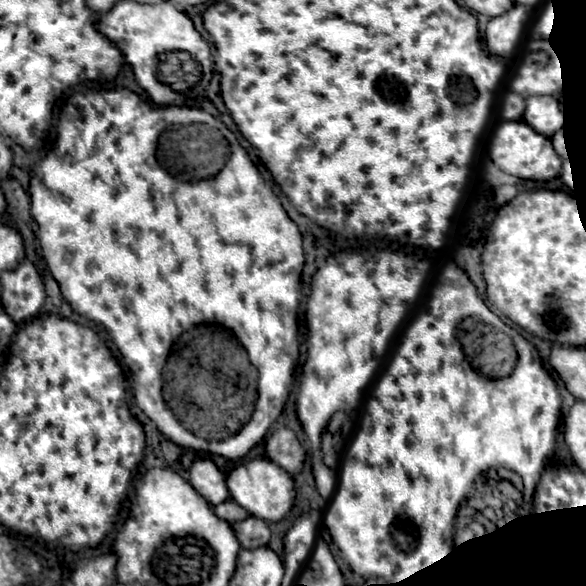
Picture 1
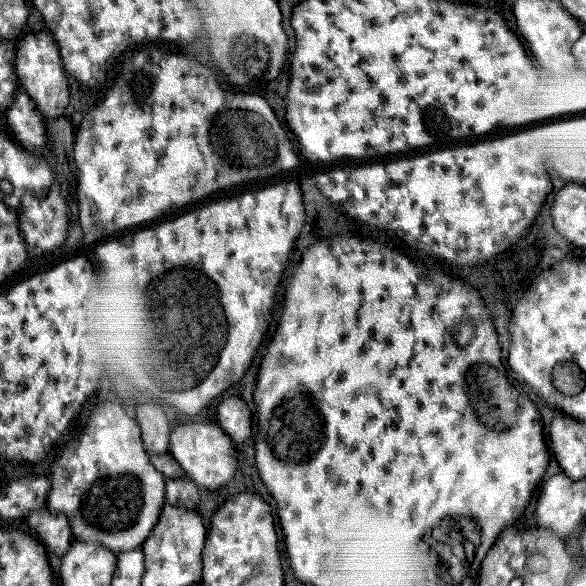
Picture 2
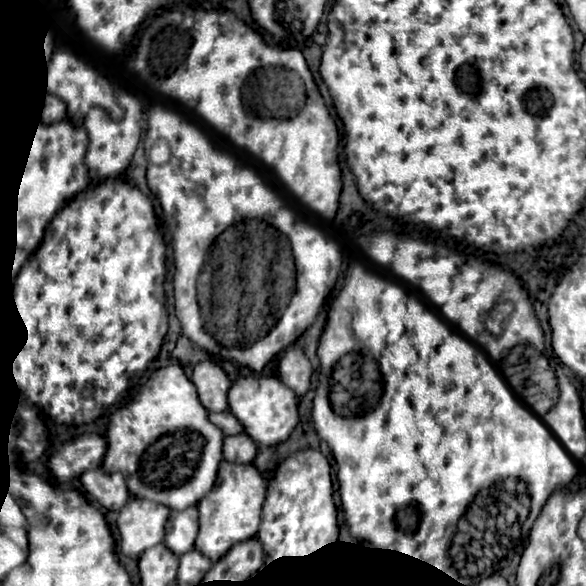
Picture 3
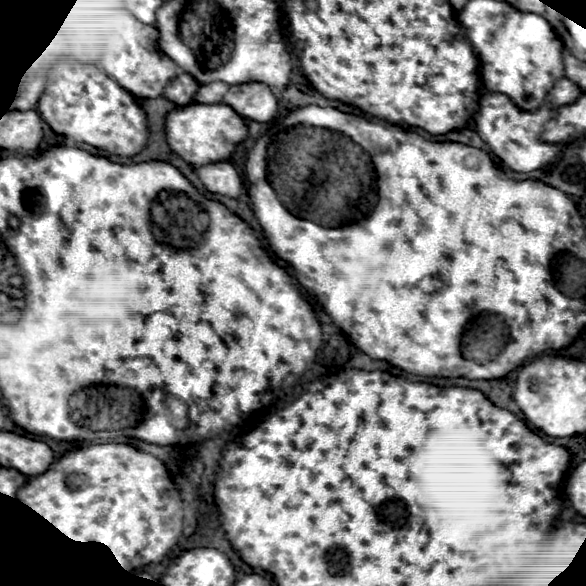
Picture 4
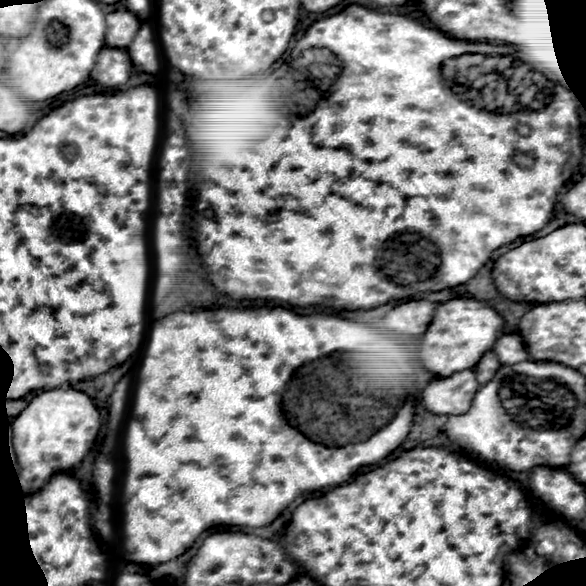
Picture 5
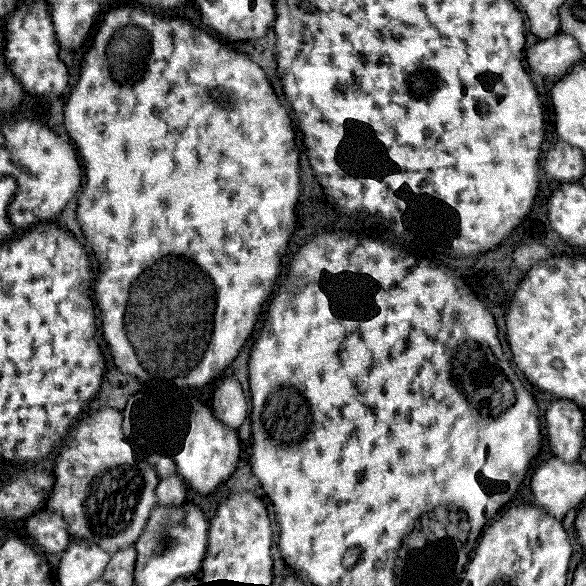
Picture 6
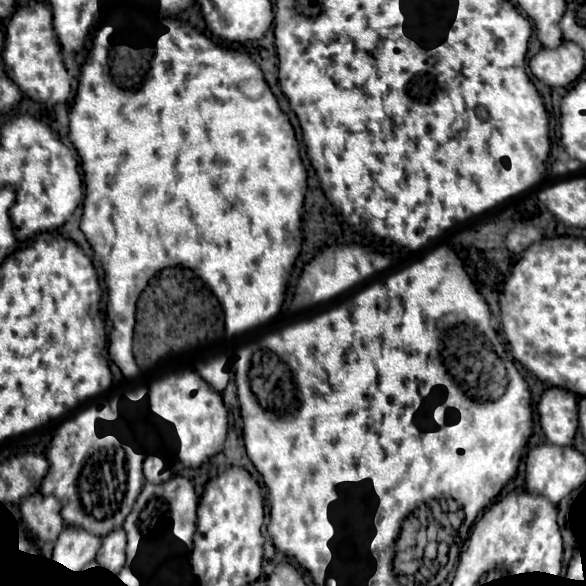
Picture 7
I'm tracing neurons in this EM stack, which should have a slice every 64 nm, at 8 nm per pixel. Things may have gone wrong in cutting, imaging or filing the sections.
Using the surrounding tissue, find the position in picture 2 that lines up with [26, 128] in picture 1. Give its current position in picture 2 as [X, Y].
[93, 76]

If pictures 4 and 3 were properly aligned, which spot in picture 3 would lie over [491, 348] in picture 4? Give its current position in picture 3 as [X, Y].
[278, 74]

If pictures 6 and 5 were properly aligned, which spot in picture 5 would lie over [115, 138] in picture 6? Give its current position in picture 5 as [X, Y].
[171, 508]

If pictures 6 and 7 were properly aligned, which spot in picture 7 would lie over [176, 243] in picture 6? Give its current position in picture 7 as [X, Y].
[183, 259]

